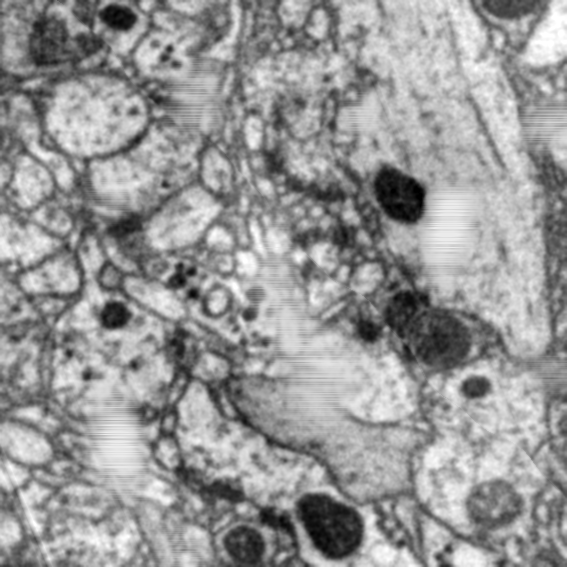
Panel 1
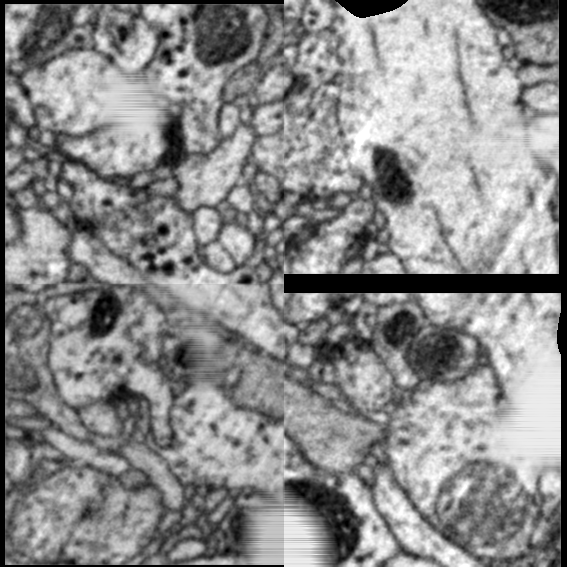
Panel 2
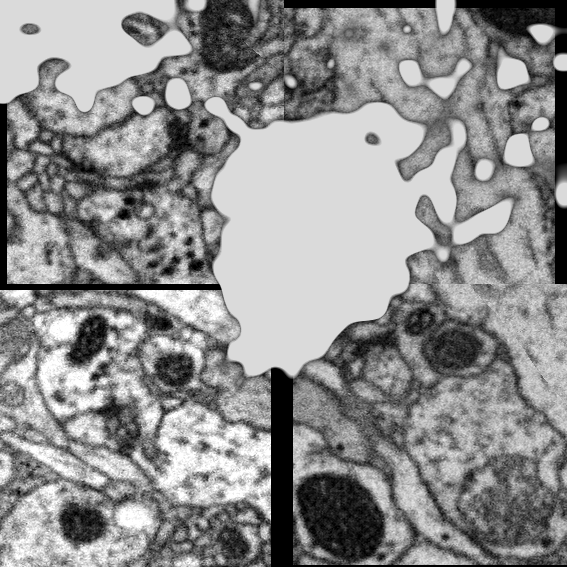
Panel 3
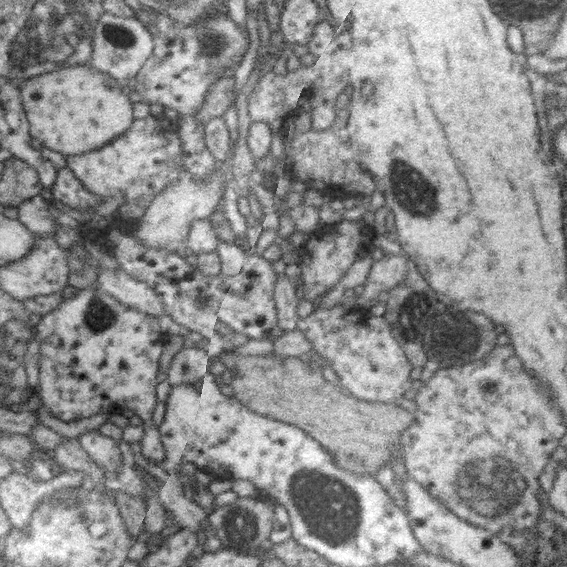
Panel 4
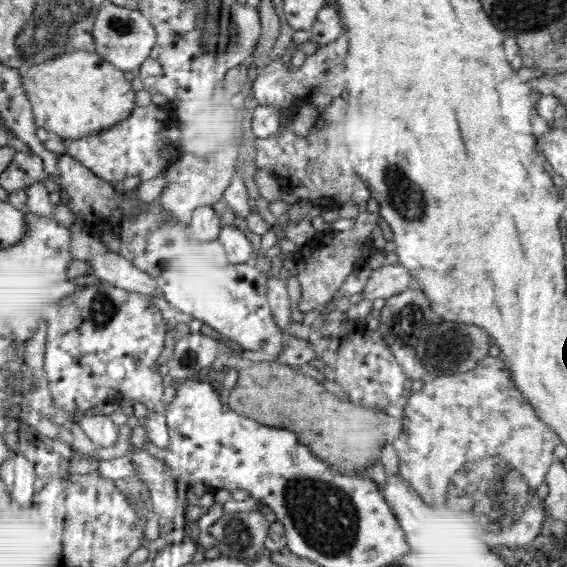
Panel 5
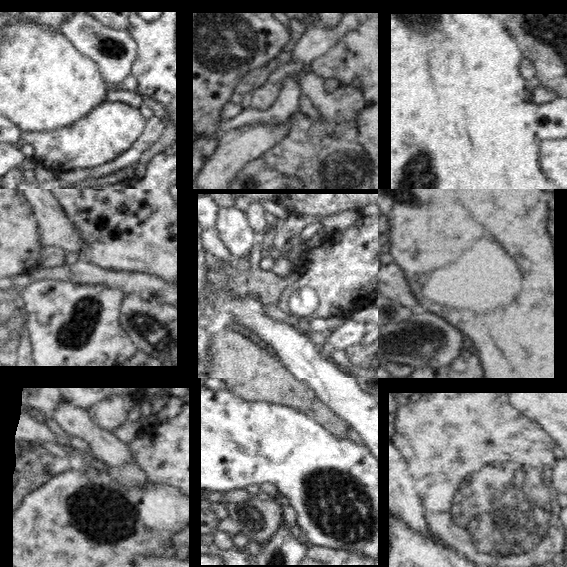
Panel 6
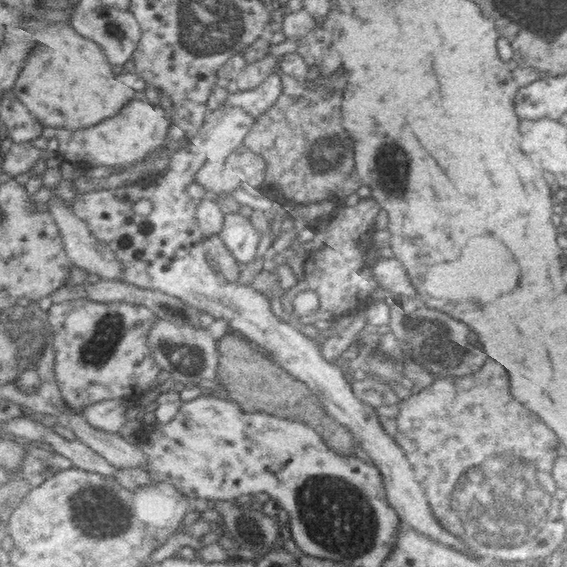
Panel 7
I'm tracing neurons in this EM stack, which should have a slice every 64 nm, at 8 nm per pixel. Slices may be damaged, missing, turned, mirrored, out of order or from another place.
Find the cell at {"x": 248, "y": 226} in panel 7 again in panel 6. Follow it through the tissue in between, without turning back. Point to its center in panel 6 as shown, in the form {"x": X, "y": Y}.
{"x": 239, "y": 237}

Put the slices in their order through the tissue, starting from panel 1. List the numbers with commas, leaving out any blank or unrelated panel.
1, 4, 5, 2, 3, 7, 6

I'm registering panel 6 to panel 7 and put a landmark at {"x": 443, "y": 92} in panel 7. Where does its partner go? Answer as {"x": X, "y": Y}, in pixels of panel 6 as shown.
{"x": 466, "y": 111}

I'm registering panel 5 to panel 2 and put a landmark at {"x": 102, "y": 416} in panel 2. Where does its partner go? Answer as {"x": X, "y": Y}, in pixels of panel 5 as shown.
{"x": 97, "y": 419}

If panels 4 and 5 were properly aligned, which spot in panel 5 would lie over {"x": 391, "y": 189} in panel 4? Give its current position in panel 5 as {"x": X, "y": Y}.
{"x": 386, "y": 199}

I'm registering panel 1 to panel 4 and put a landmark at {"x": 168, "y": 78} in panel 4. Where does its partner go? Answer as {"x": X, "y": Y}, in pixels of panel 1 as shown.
{"x": 163, "y": 59}

